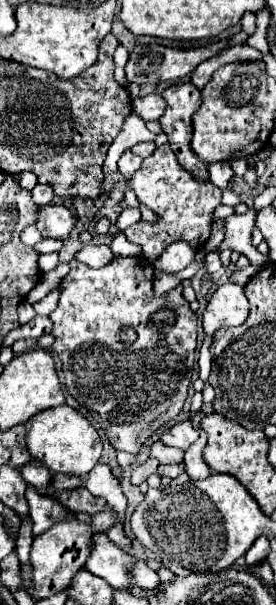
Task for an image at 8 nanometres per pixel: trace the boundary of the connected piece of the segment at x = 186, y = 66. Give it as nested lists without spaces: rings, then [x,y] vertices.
[[[217,41],[205,47],[191,47],[191,49],[179,49],[179,47],[165,47],[159,43],[149,43],[149,45],[137,45],[131,51],[131,57],[125,65],[125,73],[127,79],[133,83],[161,83],[161,81],[179,81],[185,79],[201,61],[211,59],[213,55],[217,55],[221,49],[227,47],[229,41]]]

